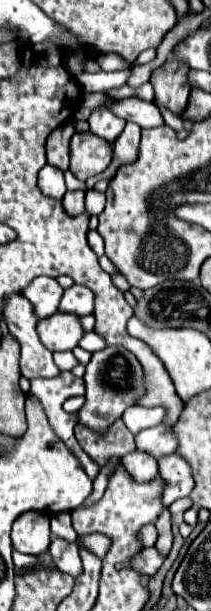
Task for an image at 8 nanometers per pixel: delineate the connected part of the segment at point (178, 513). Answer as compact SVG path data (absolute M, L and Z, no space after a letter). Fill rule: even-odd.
M185 497L185 499L179 499L179 501L175 501L171 507L169 507L169 511L171 511L172 522L174 524L181 524L183 522L183 514L189 507L193 507L193 501L189 499L189 497Z

